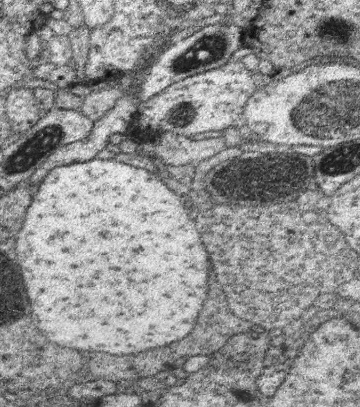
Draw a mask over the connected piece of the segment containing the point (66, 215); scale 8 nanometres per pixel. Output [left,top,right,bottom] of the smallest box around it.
[16,158,208,356]

